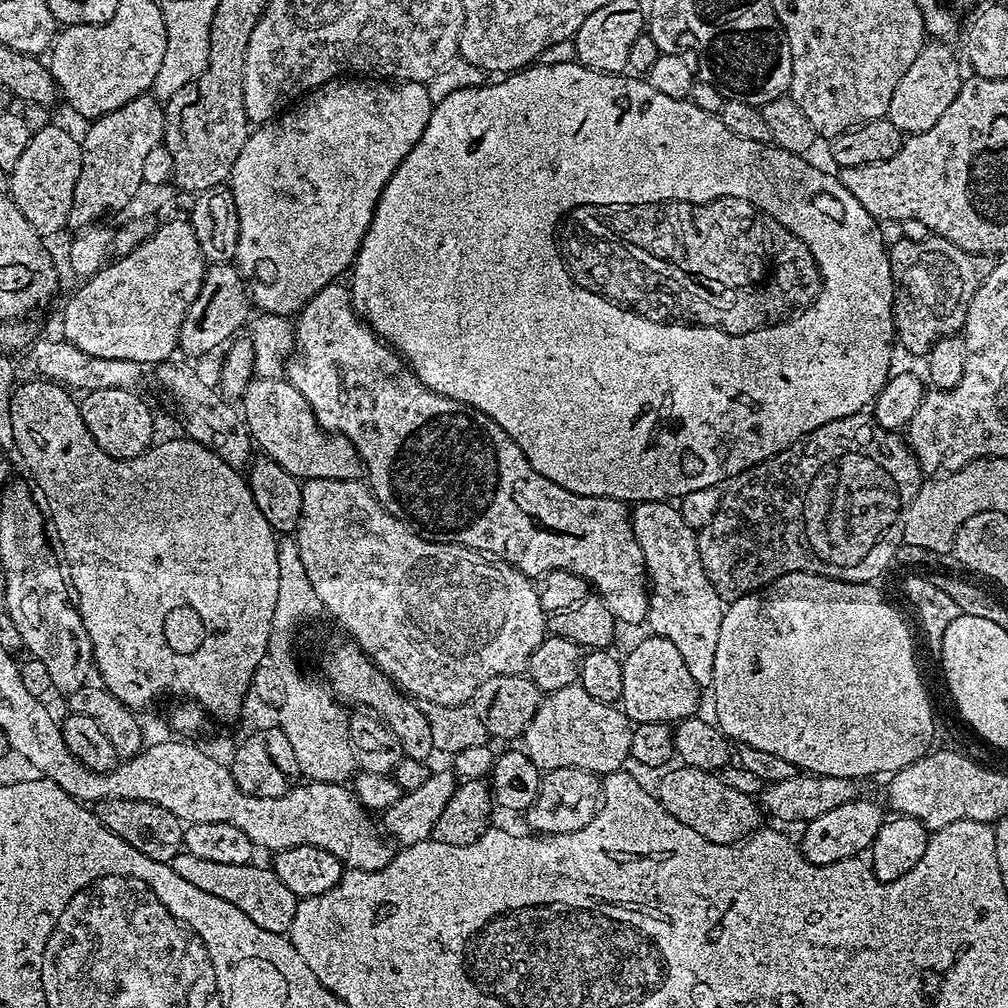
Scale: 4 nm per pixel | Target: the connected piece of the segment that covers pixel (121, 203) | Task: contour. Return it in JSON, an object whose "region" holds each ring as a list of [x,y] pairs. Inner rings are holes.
{"region":[[[145,94],[126,102],[118,110],[100,116],[87,125],[88,133],[80,144],[80,173],[74,186],[67,227],[83,230],[93,227],[103,216],[120,212],[141,191],[144,184],[144,162],[161,147],[164,114],[161,105]]]}

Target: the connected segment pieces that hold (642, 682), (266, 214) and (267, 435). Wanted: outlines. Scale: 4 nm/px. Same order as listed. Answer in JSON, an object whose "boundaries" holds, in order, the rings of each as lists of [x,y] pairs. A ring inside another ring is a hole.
{"boundaries":[[[[640,644],[620,666],[620,698],[622,712],[633,725],[666,724],[697,715],[696,696],[692,688],[664,661],[664,656],[648,644]],[[632,719],[632,720],[631,720]]],[[[337,78],[320,88],[299,97],[287,110],[279,113],[278,118],[255,129],[256,133],[249,135],[244,141],[242,150],[232,166],[230,185],[232,184],[232,208],[236,211],[236,261],[234,267],[240,280],[247,282],[246,292],[251,303],[257,304],[261,313],[272,313],[287,317],[299,313],[308,301],[313,300],[322,289],[339,281],[340,275],[347,273],[352,267],[356,251],[360,248],[360,239],[372,220],[372,211],[376,208],[376,200],[384,189],[386,182],[392,176],[397,165],[406,156],[409,149],[416,144],[423,127],[422,112],[415,108],[396,86],[387,83],[365,82],[360,78]]],[[[256,378],[252,382],[244,392],[242,424],[254,441],[255,447],[259,451],[261,448],[264,451],[261,453],[289,476],[301,481],[341,479],[343,472],[340,471],[343,470],[344,464],[354,460],[353,449],[345,439],[329,438],[321,431],[313,417],[312,409],[304,401],[303,391],[299,387],[291,388],[282,378]]]]}

